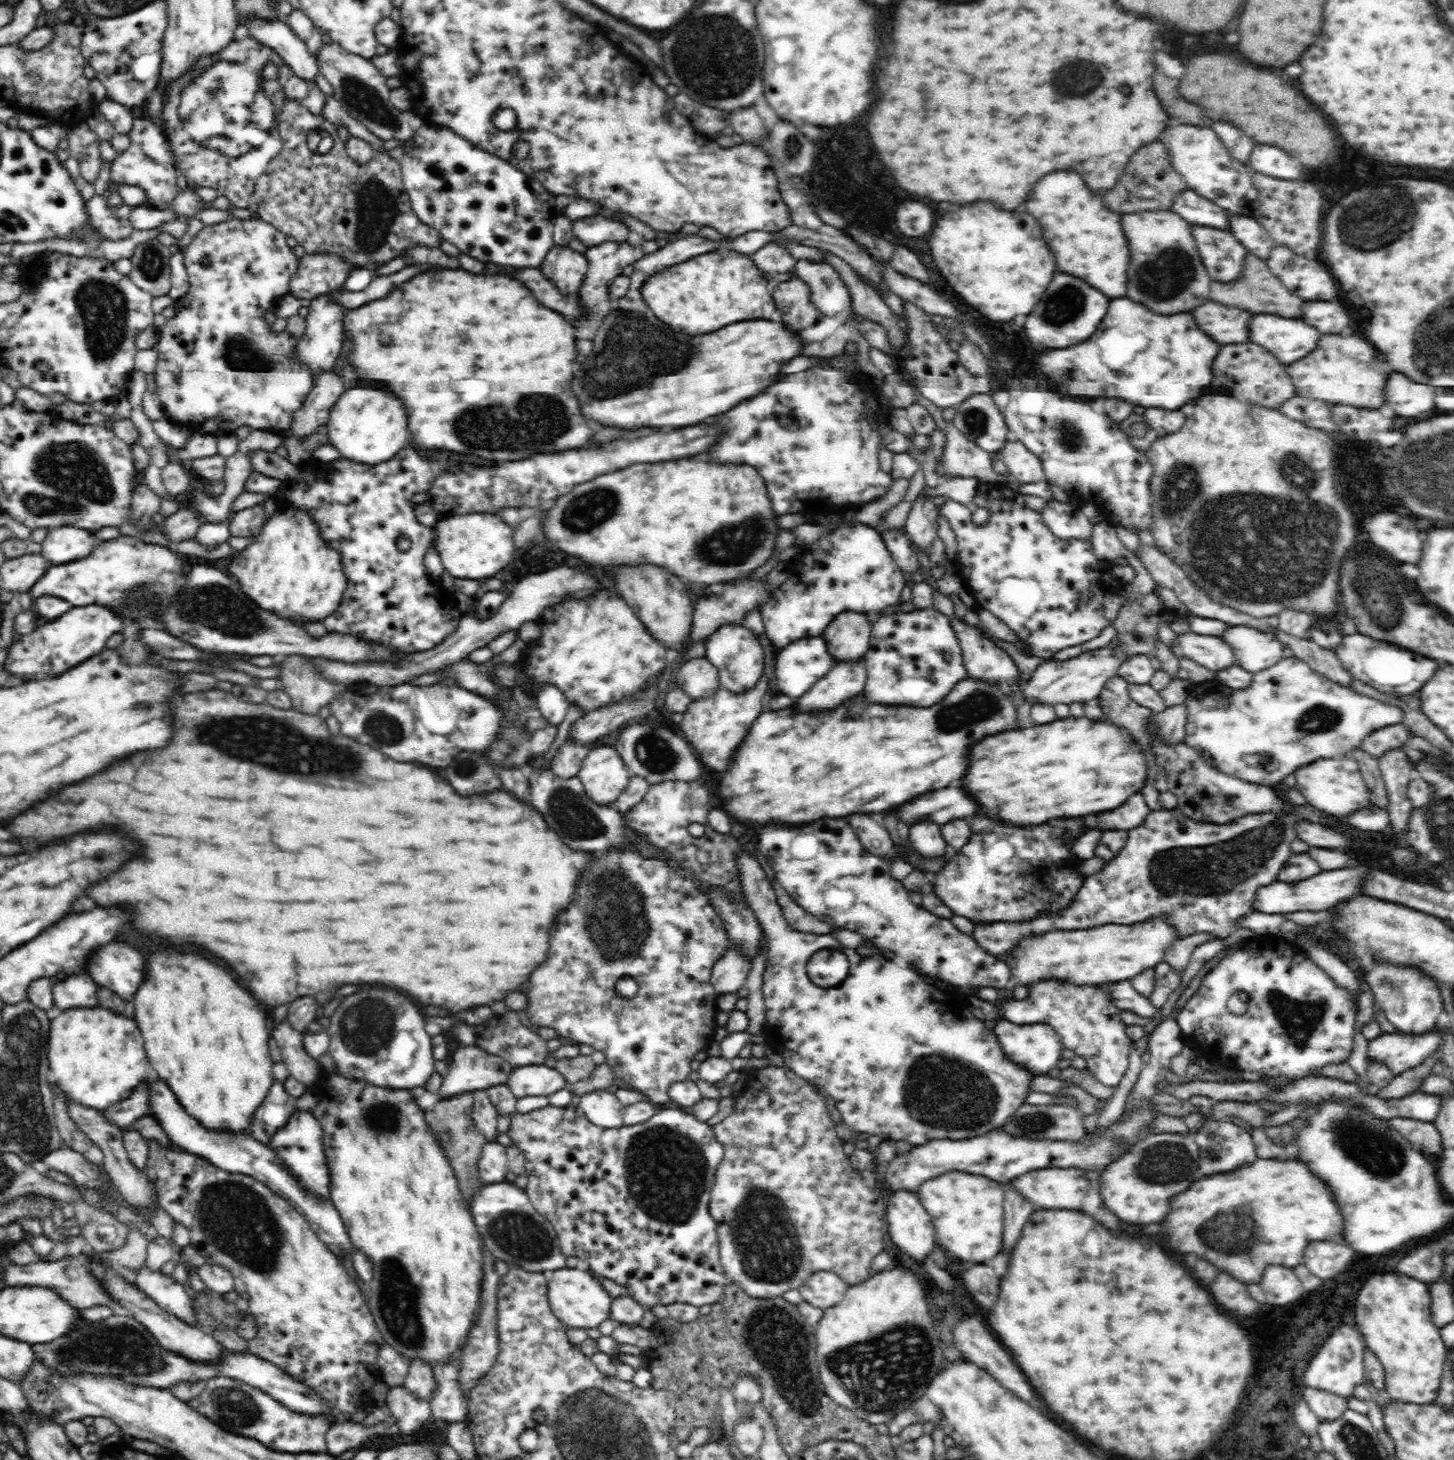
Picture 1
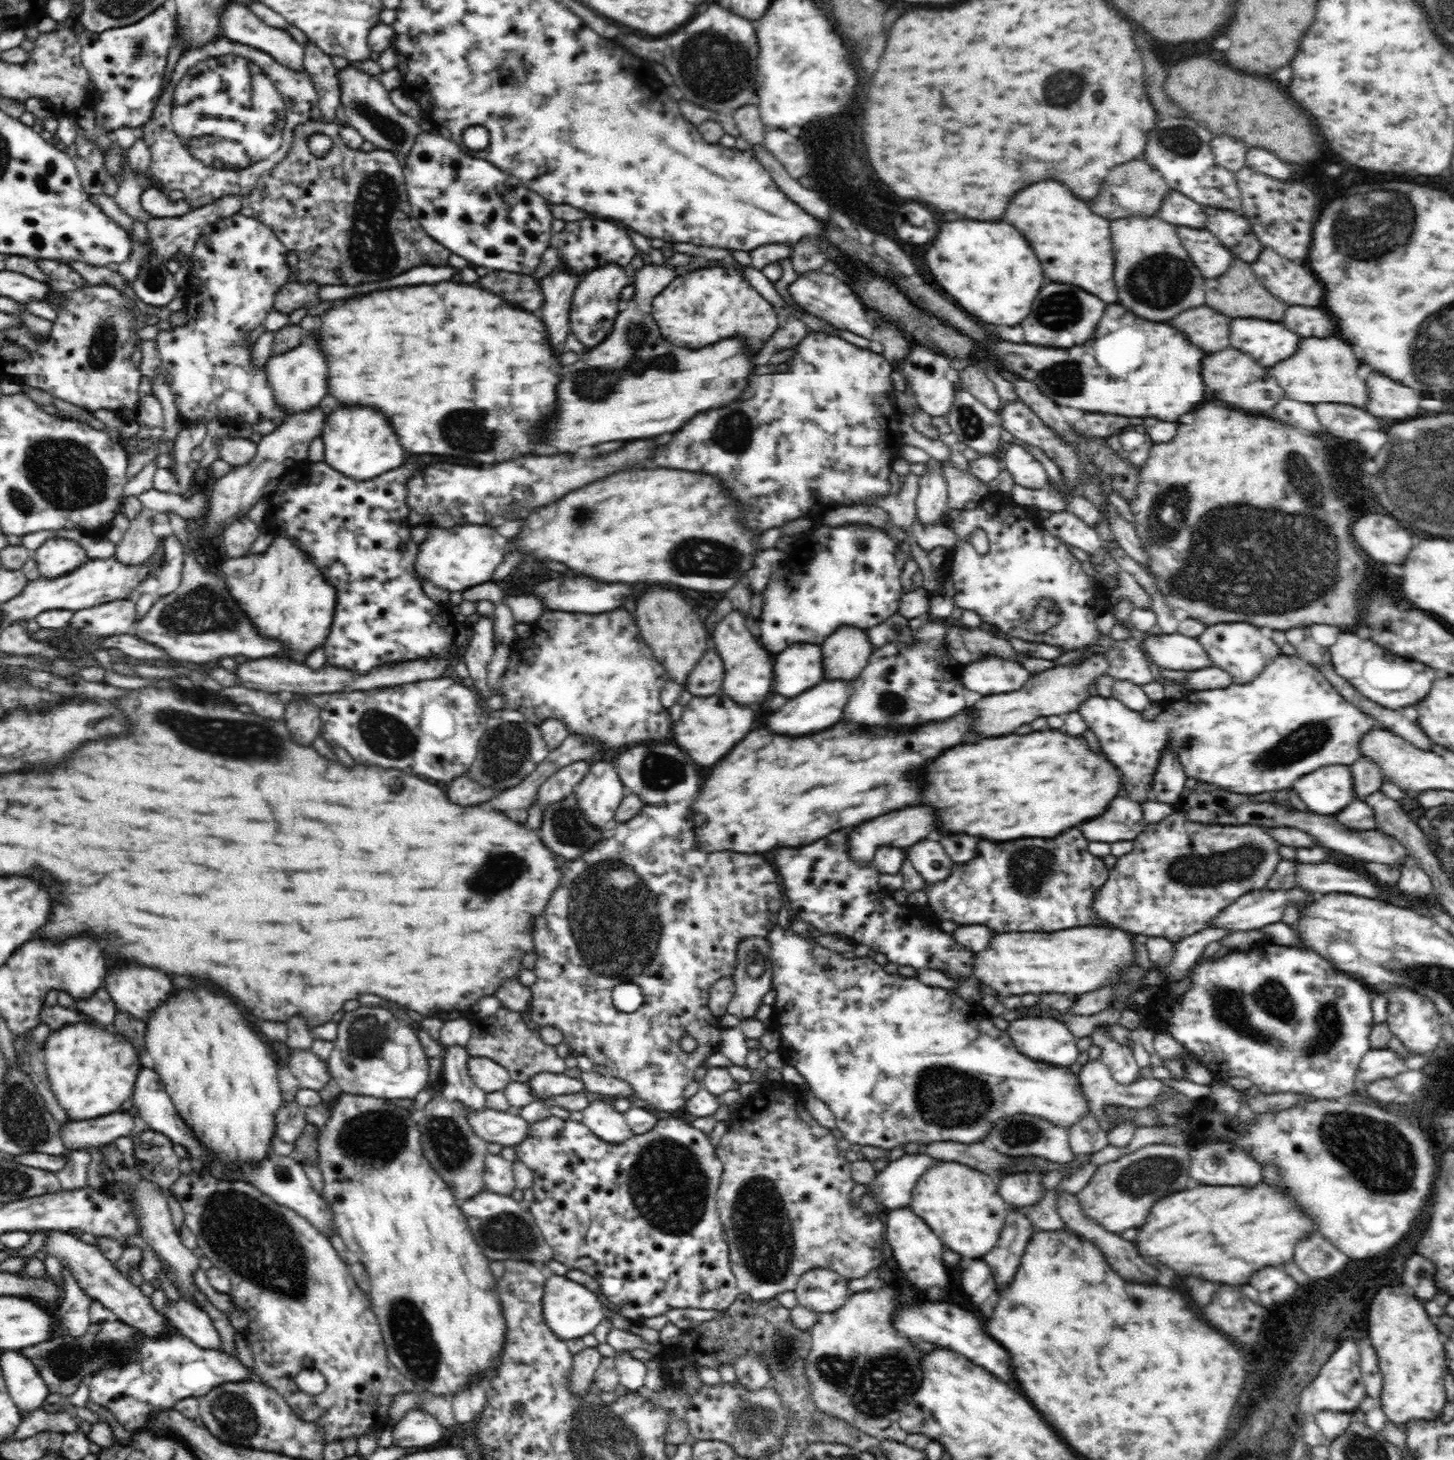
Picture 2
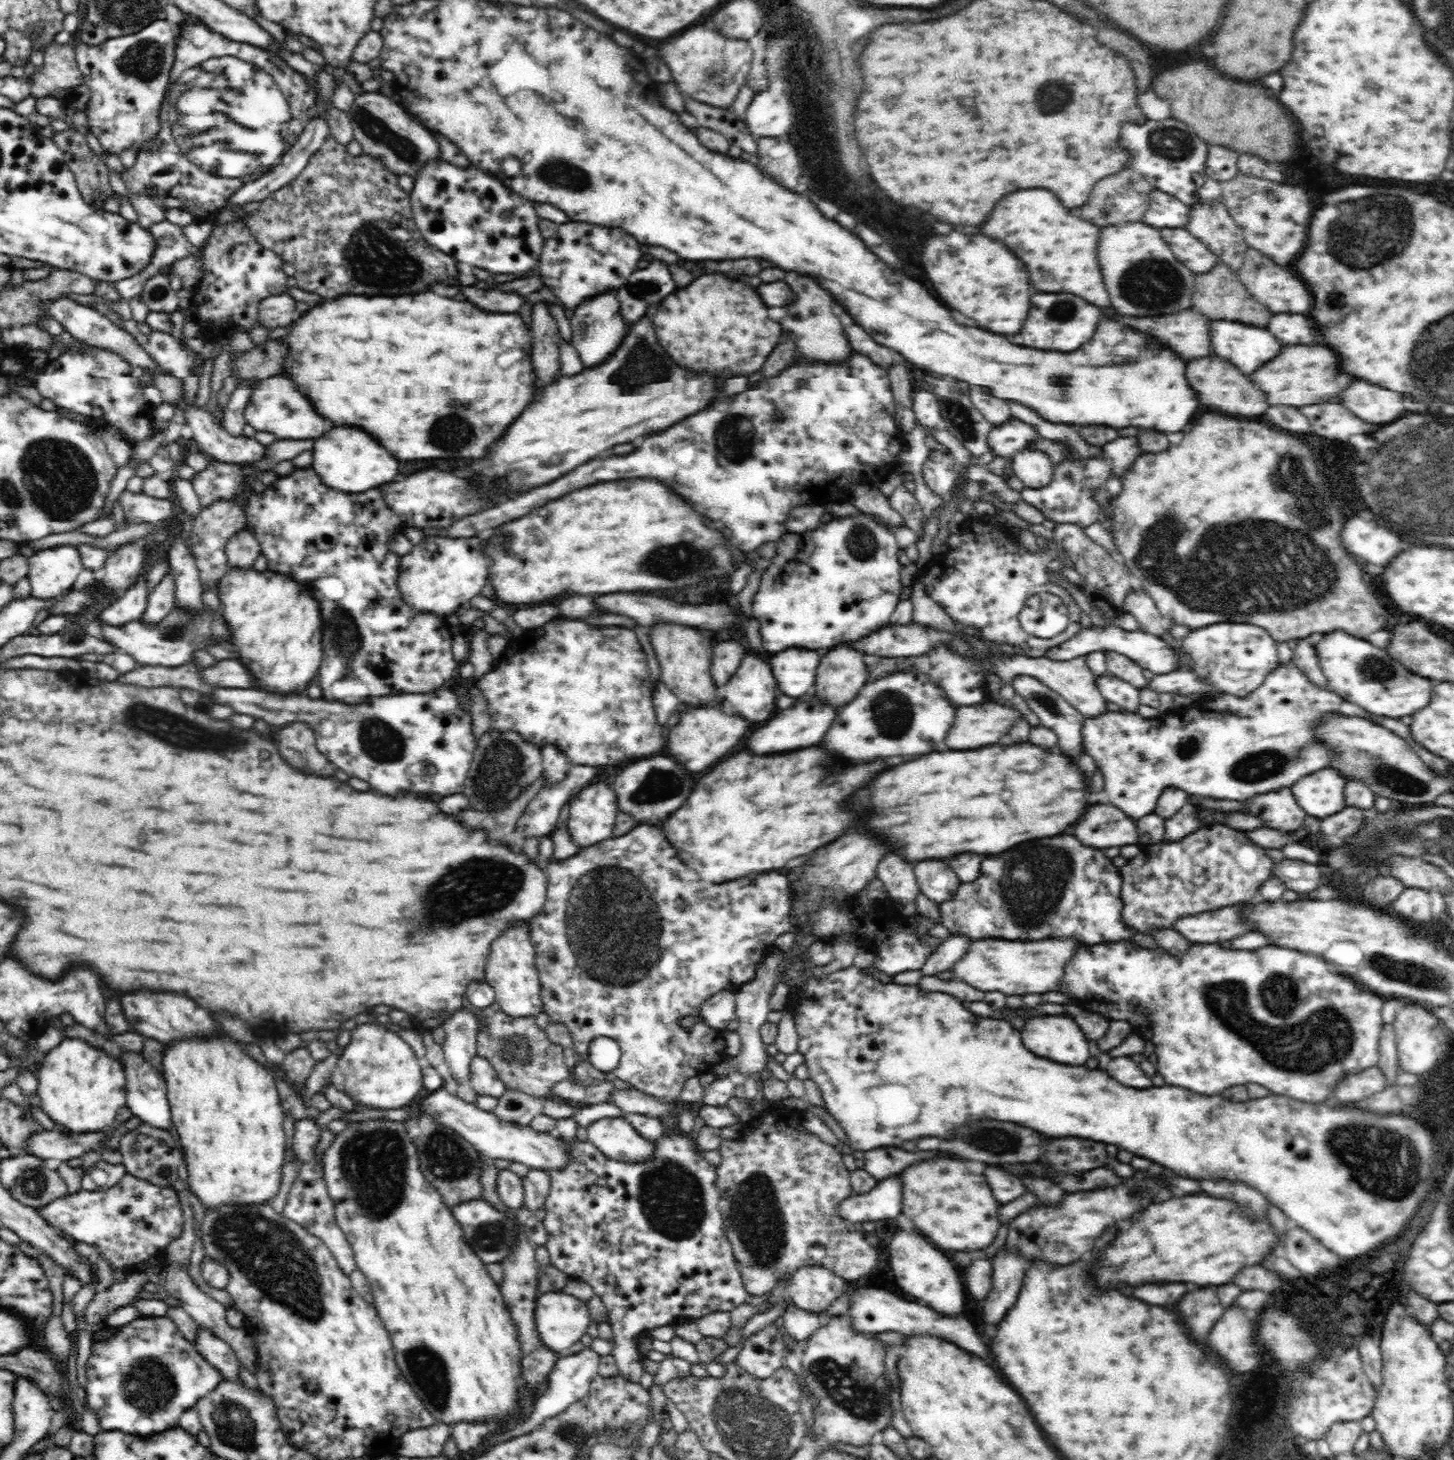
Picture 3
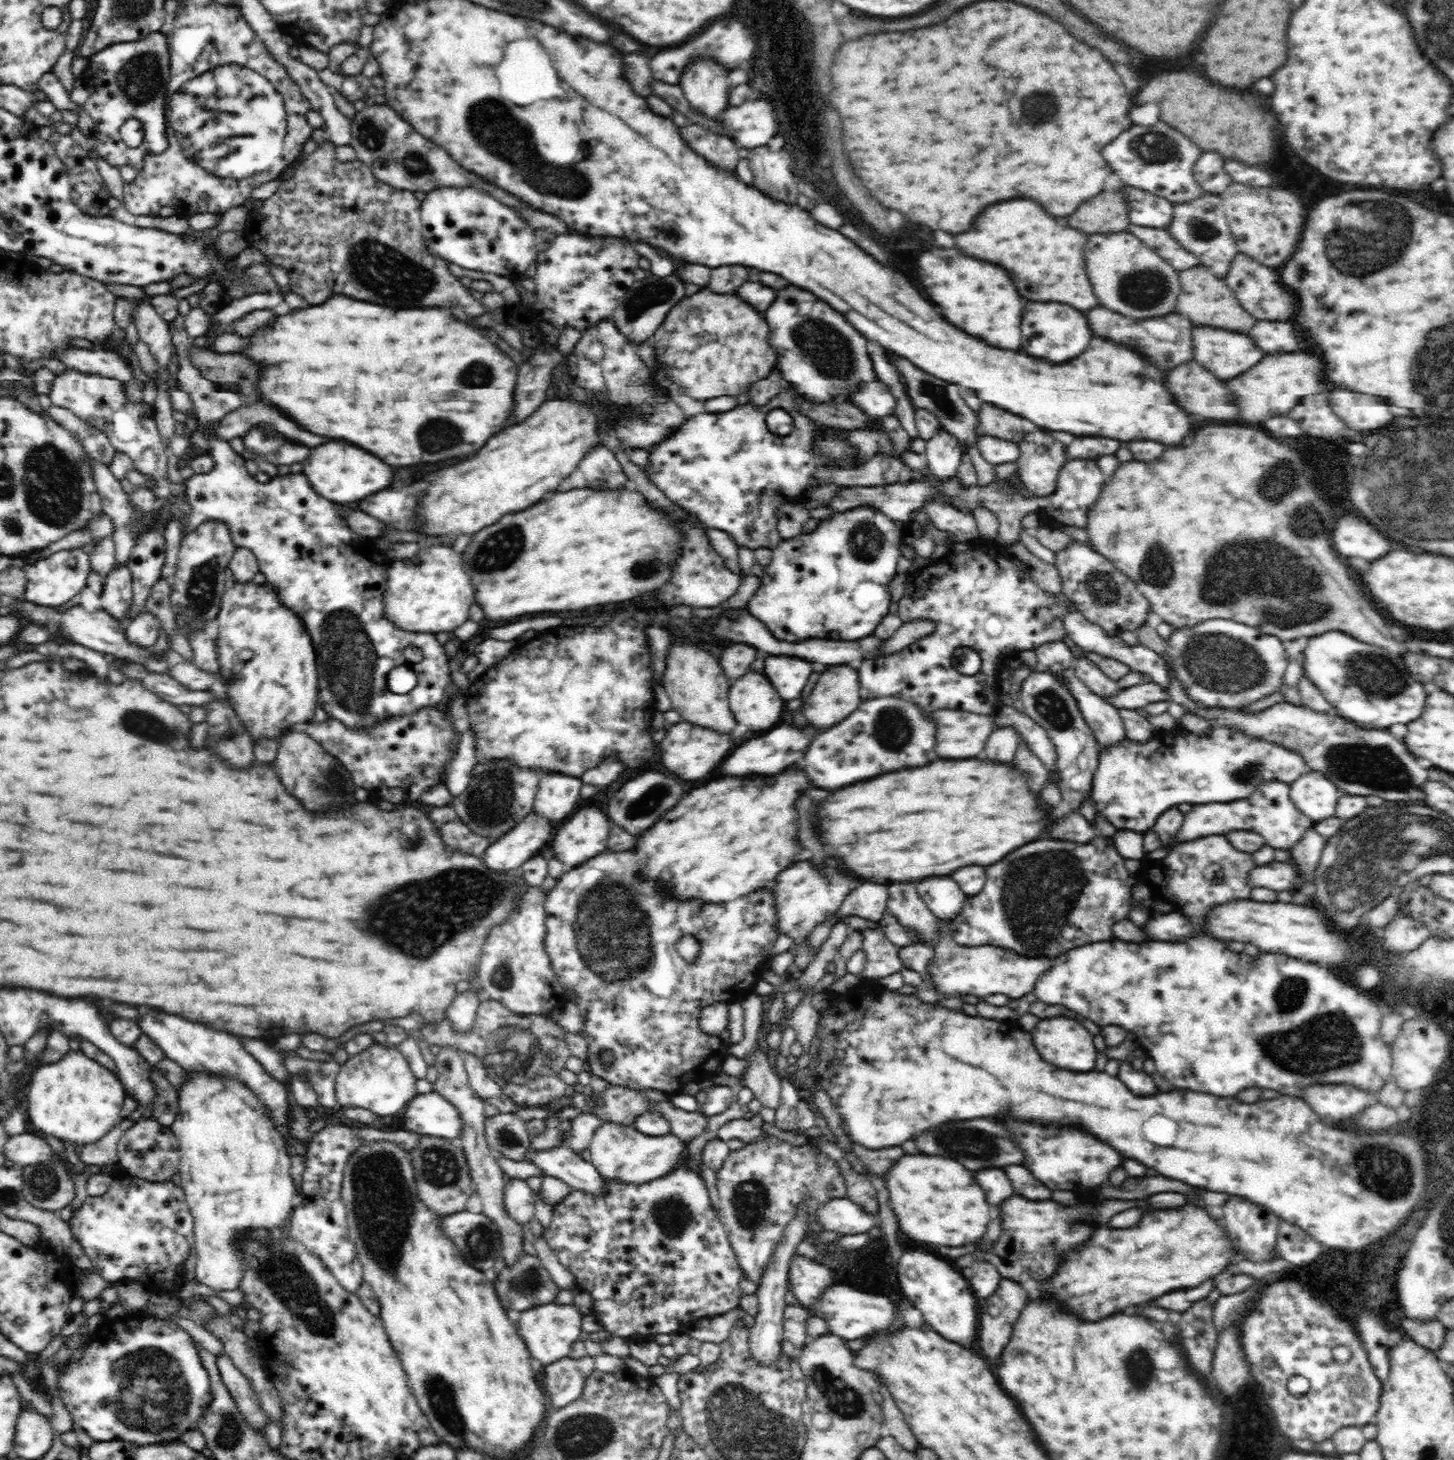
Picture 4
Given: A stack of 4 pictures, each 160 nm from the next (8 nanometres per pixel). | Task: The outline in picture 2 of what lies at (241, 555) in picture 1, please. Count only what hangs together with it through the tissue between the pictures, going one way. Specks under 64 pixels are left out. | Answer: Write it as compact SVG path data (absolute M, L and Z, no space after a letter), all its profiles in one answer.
M278 535L277 537L273 538L272 544L263 554L248 554L244 555L243 557L225 558L221 564L220 574L222 574L222 578L226 583L226 587L228 587L230 595L232 595L232 599L234 599L234 601L236 601L236 603L240 606L240 609L243 610L245 616L250 620L251 626L256 627L256 631L263 638L265 638L265 640L276 640L277 642L281 642L282 652L280 652L280 654L274 654L274 657L305 662L305 658L313 650L319 649L320 647L323 648L324 644L326 644L326 638L329 636L333 617L335 616L335 609L337 604L336 589L332 587L330 583L326 582L324 577L320 577L320 571L316 569L316 565L310 561L310 557L306 557L306 555L304 555L304 553L302 553L302 551L296 547L296 543L294 543L292 539Z

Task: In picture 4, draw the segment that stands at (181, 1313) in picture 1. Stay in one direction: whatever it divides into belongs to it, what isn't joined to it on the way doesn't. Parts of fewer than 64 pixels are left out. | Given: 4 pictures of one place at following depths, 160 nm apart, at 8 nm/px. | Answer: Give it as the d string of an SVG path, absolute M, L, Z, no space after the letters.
M226 1352L212 1359L212 1364L219 1370L221 1379L235 1400L236 1408L244 1415L244 1419L248 1420L248 1425L256 1428L258 1432L265 1432L268 1415L263 1412L259 1396L254 1392L247 1376L236 1368Z

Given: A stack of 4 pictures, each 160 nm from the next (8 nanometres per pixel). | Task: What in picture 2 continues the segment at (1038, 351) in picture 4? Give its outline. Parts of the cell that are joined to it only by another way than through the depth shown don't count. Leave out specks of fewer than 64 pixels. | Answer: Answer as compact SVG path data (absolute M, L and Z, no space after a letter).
M1052 282L1040 290L1040 296L1036 296L1030 316L1022 322L1026 342L1040 344L1040 346L1044 346L1044 342L1046 342L1046 344L1058 346L1058 348L1078 346L1078 344L1086 342L1088 338L1092 338L1096 324L1100 322L1100 318L1104 314L1104 308L1106 308L1106 304L1100 298L1096 298L1076 286Z

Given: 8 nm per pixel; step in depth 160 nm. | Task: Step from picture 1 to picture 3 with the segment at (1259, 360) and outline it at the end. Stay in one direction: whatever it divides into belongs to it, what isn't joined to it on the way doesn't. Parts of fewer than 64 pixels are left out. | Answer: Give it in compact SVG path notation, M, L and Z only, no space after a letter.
M1206 356L1192 360L1188 364L1188 376L1192 376L1192 384L1196 384L1196 392L1200 396L1200 404L1210 406L1210 408L1220 408L1216 412L1226 412L1232 416L1258 416L1264 414L1268 404L1266 404L1266 394L1258 390L1248 376L1240 374L1230 362L1218 358L1218 356Z

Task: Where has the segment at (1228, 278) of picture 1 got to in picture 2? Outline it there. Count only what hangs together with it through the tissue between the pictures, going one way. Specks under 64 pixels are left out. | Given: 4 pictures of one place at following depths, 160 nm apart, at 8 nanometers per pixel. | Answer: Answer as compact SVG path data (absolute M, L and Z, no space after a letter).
M1181 226L1178 228L1178 235L1190 259L1206 279L1223 275L1231 266L1234 259L1232 252L1228 251L1228 248L1224 247L1208 228Z

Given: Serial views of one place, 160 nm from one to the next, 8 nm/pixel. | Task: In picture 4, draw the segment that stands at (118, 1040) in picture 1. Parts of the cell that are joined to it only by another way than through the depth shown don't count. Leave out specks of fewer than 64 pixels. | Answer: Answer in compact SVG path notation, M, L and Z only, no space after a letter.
M70 1051L62 1060L42 1064L33 1073L25 1117L29 1130L40 1137L48 1135L64 1144L84 1147L98 1142L115 1128L127 1097L116 1073L81 1051Z

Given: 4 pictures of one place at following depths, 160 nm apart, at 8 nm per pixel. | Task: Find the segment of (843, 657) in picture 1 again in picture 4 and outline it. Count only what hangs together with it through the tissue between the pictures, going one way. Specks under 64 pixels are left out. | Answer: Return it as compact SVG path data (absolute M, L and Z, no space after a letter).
M845 664L830 666L826 672L820 674L820 680L807 696L802 706L802 712L807 724L812 725L814 729L828 728L828 726L840 724L840 721L855 711L862 701L861 696L857 670L852 670Z

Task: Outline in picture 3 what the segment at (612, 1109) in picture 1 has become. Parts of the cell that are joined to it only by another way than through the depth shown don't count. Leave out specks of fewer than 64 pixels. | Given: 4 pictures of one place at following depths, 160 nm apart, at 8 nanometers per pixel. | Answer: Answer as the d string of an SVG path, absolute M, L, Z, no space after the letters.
M604 1118L588 1128L588 1138L608 1160L646 1164L653 1159L653 1142L640 1136L624 1118Z

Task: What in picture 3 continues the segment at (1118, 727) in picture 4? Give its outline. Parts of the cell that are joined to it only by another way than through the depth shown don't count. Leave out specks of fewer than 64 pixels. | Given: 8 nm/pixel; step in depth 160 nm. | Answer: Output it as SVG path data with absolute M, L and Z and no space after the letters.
M1016 652L1014 657L1008 657L999 653L998 657L993 656L990 665L984 664L987 672L991 672L1002 678L1002 687L1000 694L1007 700L1011 700L1016 693L1012 682L1016 676L1030 676L1040 680L1042 684L1048 686L1058 694L1062 695L1084 718L1103 715L1107 710L1107 700L1101 695L1098 687L1095 685L1095 675L1088 669L1084 662L1085 656L1069 658L1060 661L1047 656L1029 657L1028 655Z

